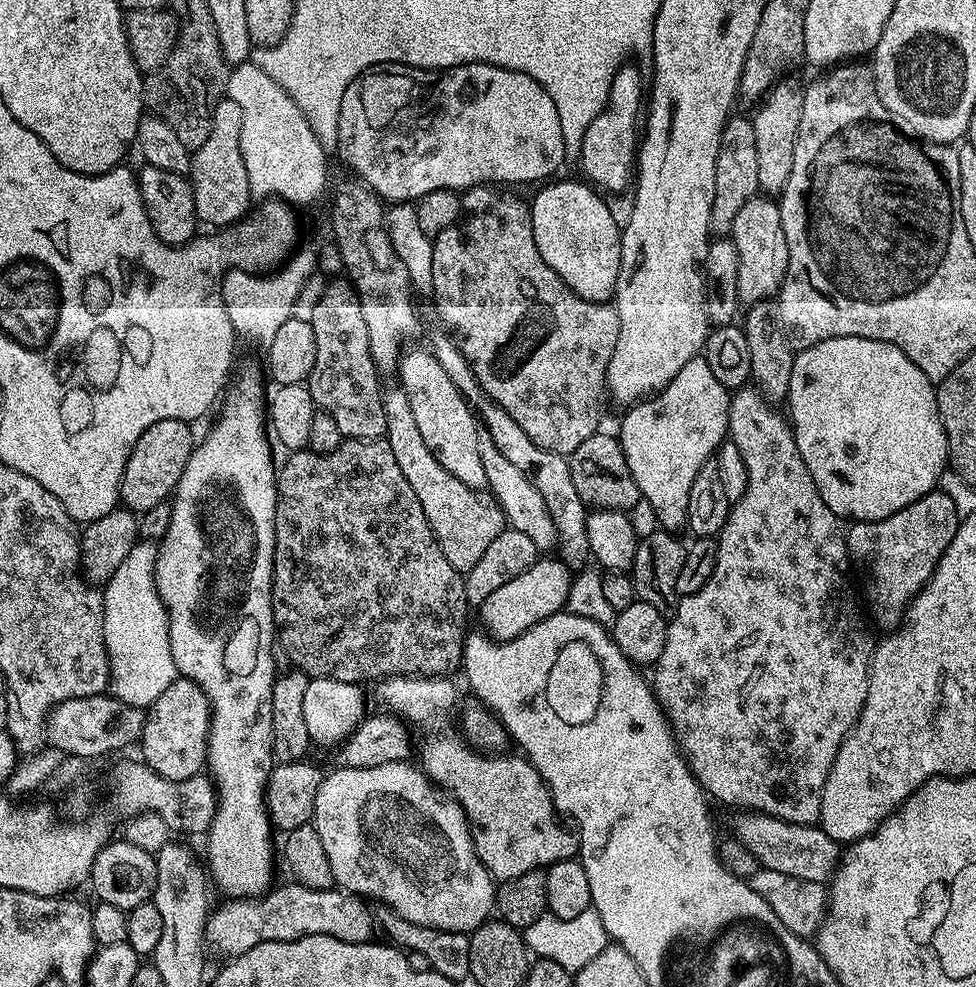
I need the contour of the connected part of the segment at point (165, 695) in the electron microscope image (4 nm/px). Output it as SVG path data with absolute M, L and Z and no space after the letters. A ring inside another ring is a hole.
M177 678L146 709L144 732L138 741L139 755L150 770L167 780L185 780L201 775L206 768L211 725L212 707L208 695L193 680Z

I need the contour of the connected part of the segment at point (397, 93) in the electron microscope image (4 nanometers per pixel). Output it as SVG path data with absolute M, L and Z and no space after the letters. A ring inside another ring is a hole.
M389 64L387 66L381 66L369 71L363 72L358 78L354 78L354 82L350 82L350 86L346 86L346 94L342 94L342 106L340 108L340 116L336 120L336 131L334 133L334 140L340 143L340 156L353 168L355 175L367 186L371 188L381 201L384 202L415 202L423 198L426 194L430 194L430 190L454 190L460 192L461 190L467 190L475 188L477 186L512 186L508 184L526 184L534 180L540 180L536 182L544 182L549 178L555 177L556 172L564 164L564 156L569 155L566 142L562 138L562 122L558 118L558 106L554 106L554 98L550 98L550 94L546 94L546 90L538 82L534 82L534 78L530 78L526 74L521 72L515 72L514 70L506 70L505 68L499 68L493 64L459 64L453 68L442 68L439 70L433 70L431 68L410 68L407 64Z

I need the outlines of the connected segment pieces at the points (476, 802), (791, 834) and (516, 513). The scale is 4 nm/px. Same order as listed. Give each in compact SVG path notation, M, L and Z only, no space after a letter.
M390 676L379 681L378 688L380 700L388 707L385 709L389 713L399 716L417 733L424 732L424 737L421 740L419 737L418 740L418 767L437 789L444 790L444 787L448 787L452 791L449 792L451 799L466 814L476 853L486 870L493 880L503 882L518 878L527 871L547 869L554 862L573 859L580 851L577 833L560 825L561 817L552 804L552 796L538 770L534 770L532 763L525 760L523 755L485 754L464 739L461 729L454 723L454 713L457 711L456 688L450 681L451 679L442 676Z
M747 810L741 811L737 816L740 817L733 822L731 835L754 854L760 868L778 870L778 874L819 884L831 881L836 875L836 870L840 867L841 845L816 824L787 824L785 820L768 816L764 812Z
M485 439L481 443L480 453L487 491L503 510L507 527L528 535L530 542L534 542L537 553L551 553L548 551L551 548L553 551L558 544L554 530L554 518L550 518L550 510L546 510L546 501L542 498L542 494L538 494L538 490L534 490L534 482L530 482L530 478L526 478L526 474L522 470L510 466L510 461L496 449L491 439Z

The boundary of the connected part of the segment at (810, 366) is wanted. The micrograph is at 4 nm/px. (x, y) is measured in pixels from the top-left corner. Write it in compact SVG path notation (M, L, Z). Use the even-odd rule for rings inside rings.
M830 338L827 344L816 344L795 353L794 370L790 370L790 390L786 401L787 415L790 417L792 433L798 446L798 454L802 454L802 462L806 462L806 470L810 470L810 478L814 478L814 486L818 486L818 494L822 494L822 502L830 506L830 510L838 518L849 516L849 521L884 520L890 514L910 506L927 492L933 491L939 485L940 476L949 467L948 443L946 430L942 426L942 418L936 401L936 388L922 370L914 362L906 358L906 354L895 351L890 344L870 342L866 338Z

